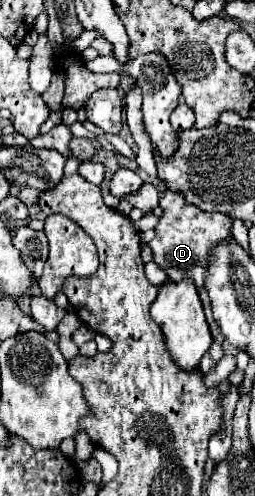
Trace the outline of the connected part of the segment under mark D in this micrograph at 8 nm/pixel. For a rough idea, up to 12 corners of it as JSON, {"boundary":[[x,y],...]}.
{"boundary":[[160,196],[150,242],[170,282],[202,288],[212,244],[230,238],[230,216]]}

